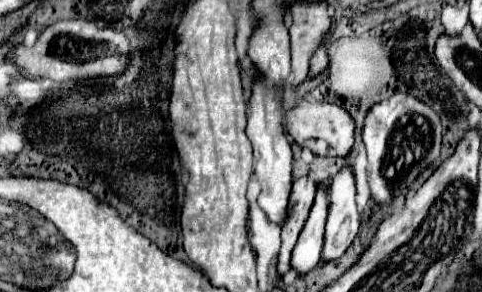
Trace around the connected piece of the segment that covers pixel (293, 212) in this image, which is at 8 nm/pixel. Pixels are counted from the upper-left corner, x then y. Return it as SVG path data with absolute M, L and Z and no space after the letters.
M300 178L292 186L286 222L282 224L282 248L280 248L278 266L276 266L280 276L284 276L288 270L292 270L292 266L290 266L292 250L296 246L298 234L300 234L300 230L308 218L308 212L312 208L314 192L316 192L316 184L310 178Z

